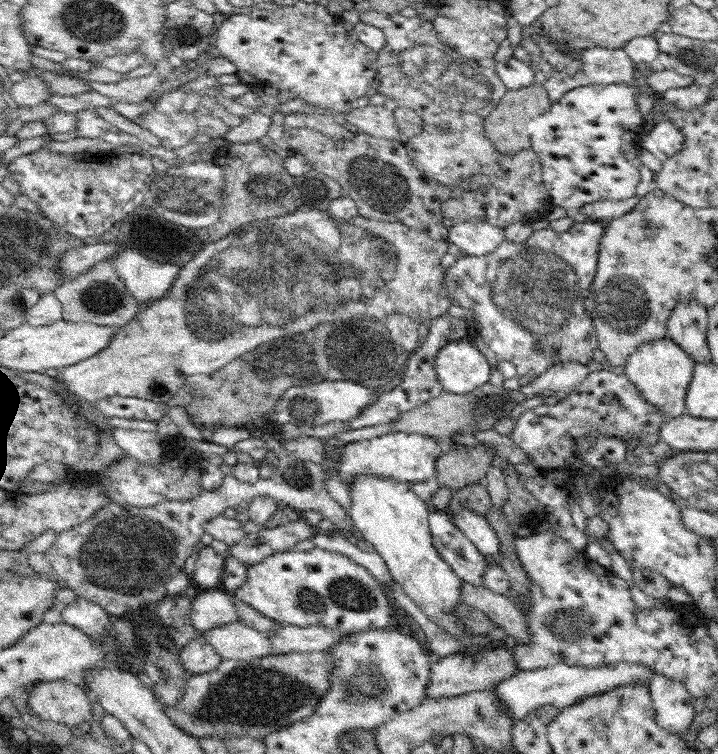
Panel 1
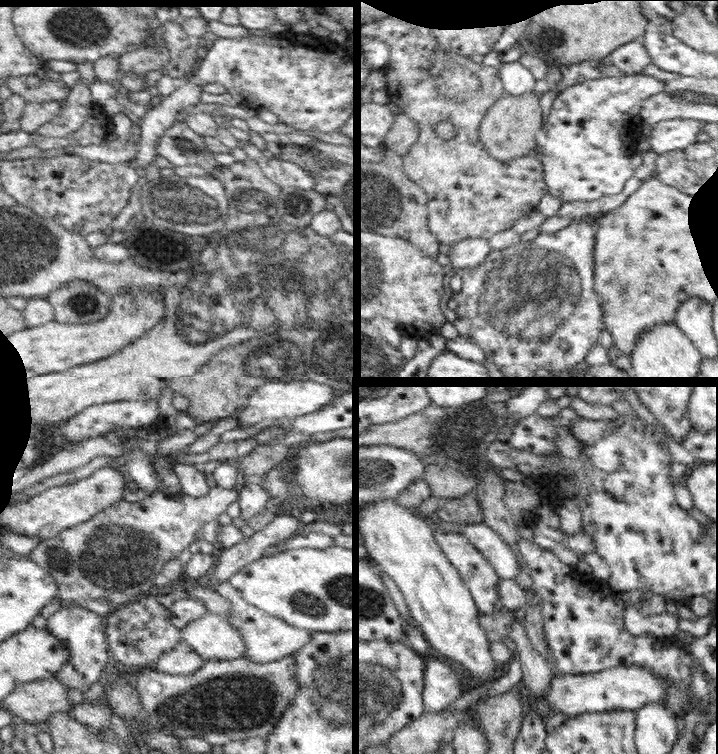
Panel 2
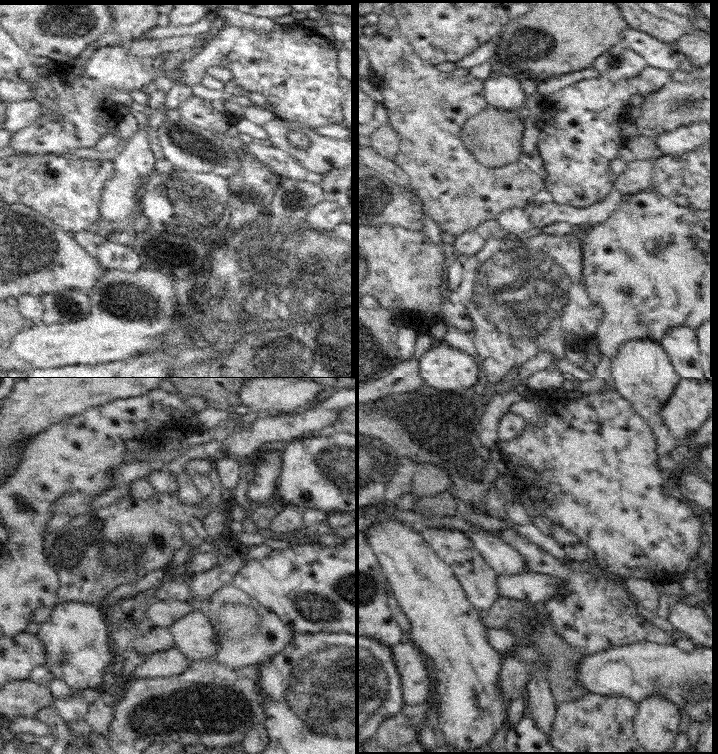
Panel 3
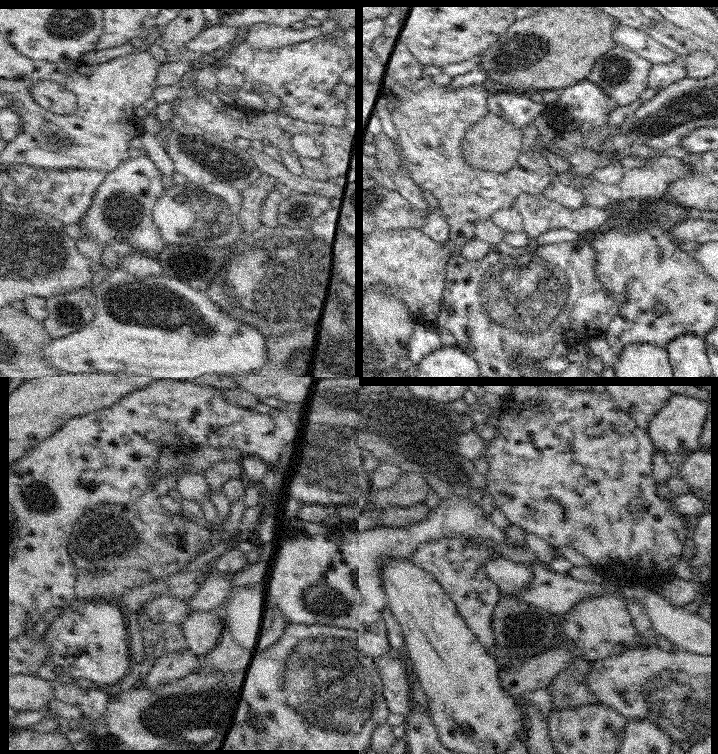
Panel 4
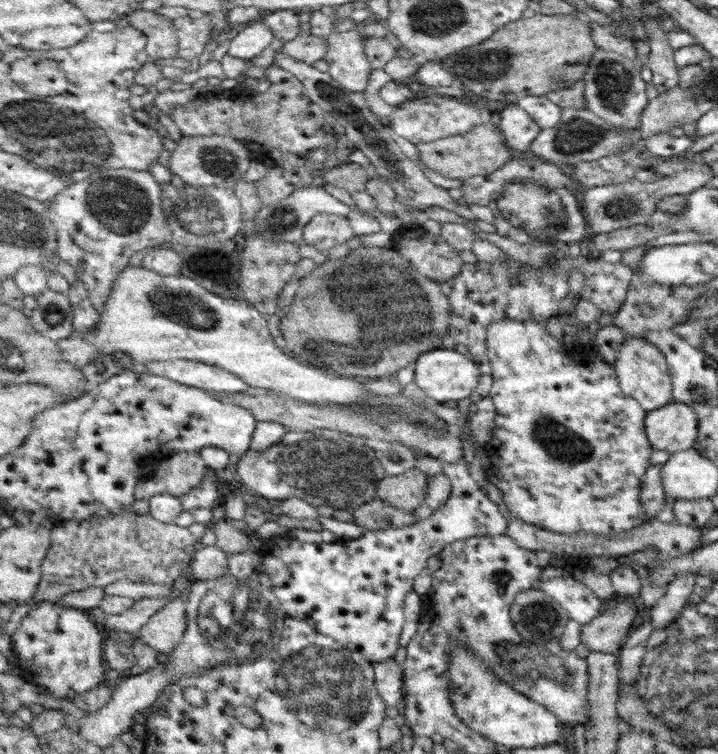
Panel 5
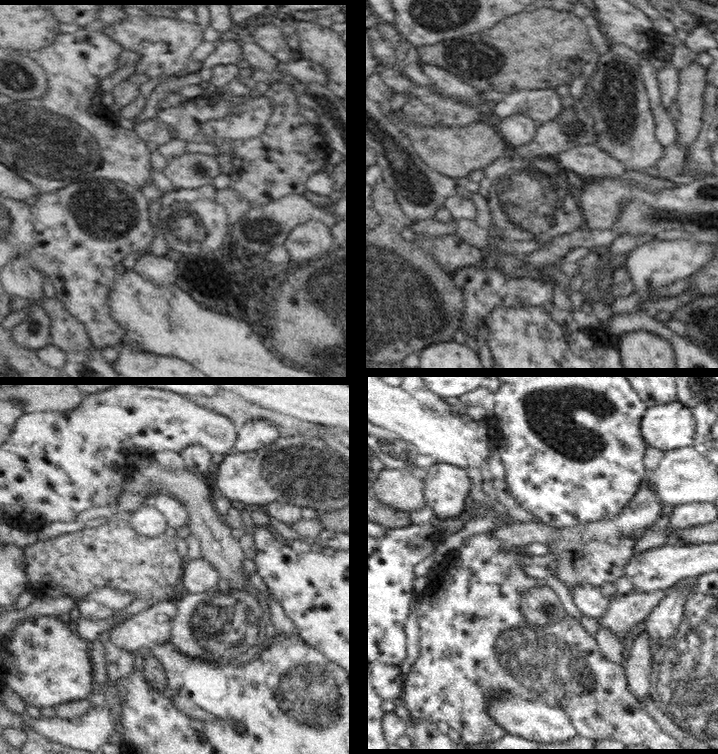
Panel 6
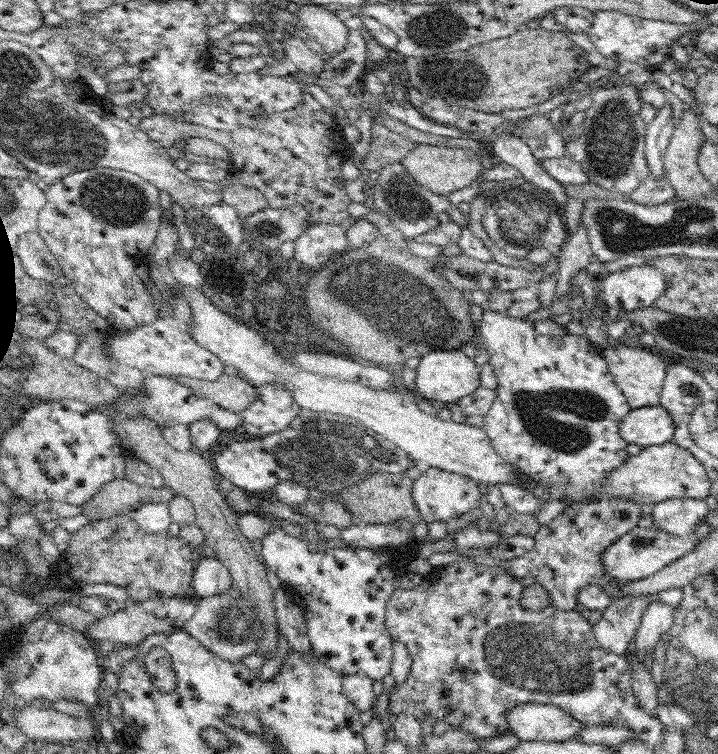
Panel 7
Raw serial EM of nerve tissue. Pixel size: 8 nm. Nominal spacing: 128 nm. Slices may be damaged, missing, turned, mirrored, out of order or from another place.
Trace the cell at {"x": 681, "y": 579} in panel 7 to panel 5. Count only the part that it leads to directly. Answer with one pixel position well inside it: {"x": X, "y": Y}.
{"x": 605, "y": 635}

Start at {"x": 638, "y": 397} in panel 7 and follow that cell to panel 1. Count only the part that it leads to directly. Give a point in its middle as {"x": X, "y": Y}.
{"x": 661, "y": 372}

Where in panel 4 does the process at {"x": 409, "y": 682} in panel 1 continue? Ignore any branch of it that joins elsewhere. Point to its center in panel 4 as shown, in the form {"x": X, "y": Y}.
{"x": 344, "y": 686}

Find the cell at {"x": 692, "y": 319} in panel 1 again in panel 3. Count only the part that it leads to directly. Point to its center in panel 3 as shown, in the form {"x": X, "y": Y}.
{"x": 680, "y": 345}

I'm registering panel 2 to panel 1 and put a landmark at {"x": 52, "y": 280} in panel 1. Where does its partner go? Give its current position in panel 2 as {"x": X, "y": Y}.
{"x": 48, "y": 283}

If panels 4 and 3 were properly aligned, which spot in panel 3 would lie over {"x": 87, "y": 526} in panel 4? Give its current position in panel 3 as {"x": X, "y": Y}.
{"x": 66, "y": 528}

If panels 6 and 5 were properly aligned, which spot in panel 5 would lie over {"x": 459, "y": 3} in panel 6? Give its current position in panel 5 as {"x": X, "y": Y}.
{"x": 453, "y": 13}

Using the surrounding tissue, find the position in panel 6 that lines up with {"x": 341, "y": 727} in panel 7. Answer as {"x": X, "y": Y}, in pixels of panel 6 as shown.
{"x": 332, "y": 728}

